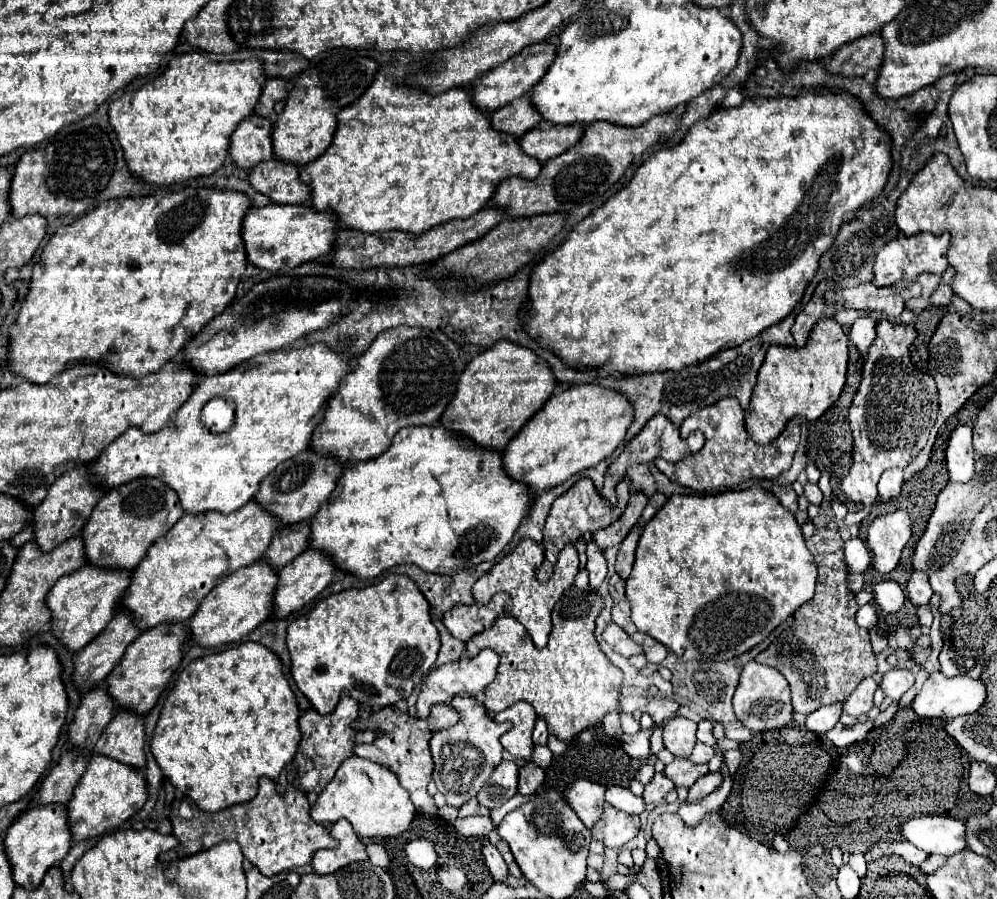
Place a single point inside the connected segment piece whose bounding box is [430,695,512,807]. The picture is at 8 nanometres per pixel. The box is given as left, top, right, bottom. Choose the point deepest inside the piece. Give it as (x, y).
(464, 755)

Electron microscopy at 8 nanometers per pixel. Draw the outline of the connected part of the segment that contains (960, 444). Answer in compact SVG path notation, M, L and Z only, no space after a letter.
M958 425L946 445L946 467L950 481L968 483L974 477L974 451L972 451L972 427Z

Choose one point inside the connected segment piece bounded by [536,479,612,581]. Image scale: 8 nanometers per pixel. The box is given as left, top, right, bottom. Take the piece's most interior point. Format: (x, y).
(581, 509)

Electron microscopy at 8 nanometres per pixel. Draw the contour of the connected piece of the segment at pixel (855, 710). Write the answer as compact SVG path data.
M872 677L864 679L864 681L852 691L852 695L844 701L844 713L854 715L854 717L858 717L858 715L862 715L862 713L868 713L868 711L874 707L872 697L874 697L876 687L878 687L878 685L876 685L876 681L874 681Z

